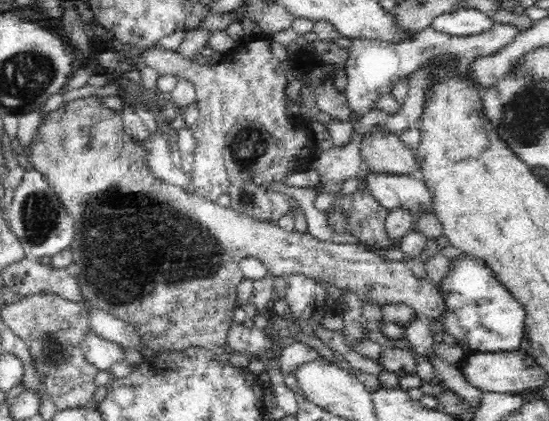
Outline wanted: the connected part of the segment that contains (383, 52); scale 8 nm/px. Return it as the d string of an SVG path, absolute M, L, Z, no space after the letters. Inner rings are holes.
M494 23L494 30L474 36L456 36L446 34L428 26L423 31L412 35L406 40L385 41L378 38L351 38L348 50L348 59L345 62L347 84L346 97L351 110L356 115L363 115L374 110L374 101L380 95L390 95L392 87L402 77L408 77L412 72L420 69L429 61L431 56L440 53L452 54L463 60L466 66L474 60L490 56L493 52L507 45L517 34L513 26L504 26Z

